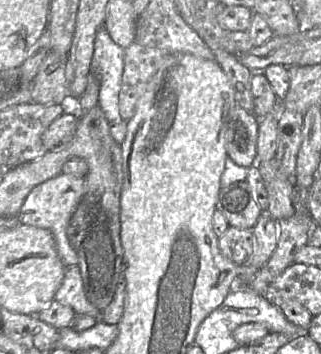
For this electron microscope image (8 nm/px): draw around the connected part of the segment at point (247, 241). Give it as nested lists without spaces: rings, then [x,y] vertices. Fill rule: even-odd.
[[[228,226],[219,237],[219,249],[222,254],[237,266],[244,265],[254,251],[253,229],[239,229]]]

